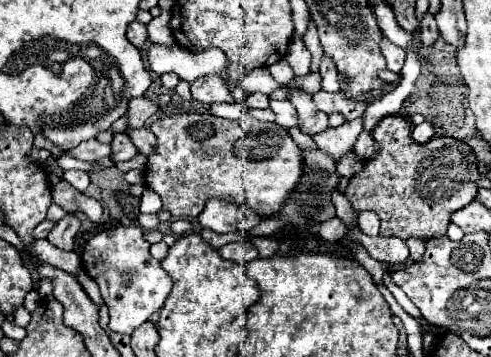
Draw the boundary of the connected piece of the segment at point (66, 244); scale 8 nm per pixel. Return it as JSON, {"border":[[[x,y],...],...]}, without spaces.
{"border":[[[67,215],[63,221],[59,221],[53,231],[49,233],[47,241],[51,241],[53,245],[57,245],[59,249],[65,249],[65,251],[73,251],[75,247],[75,235],[81,227],[81,221],[75,217],[75,215]]]}

